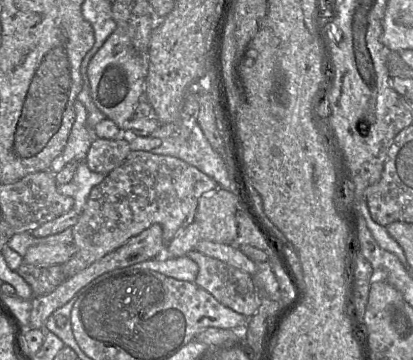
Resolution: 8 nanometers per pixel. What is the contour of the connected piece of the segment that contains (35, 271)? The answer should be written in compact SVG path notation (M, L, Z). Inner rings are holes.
M22 262L16 272L30 285L34 296L50 294L67 279L62 265L38 266Z

